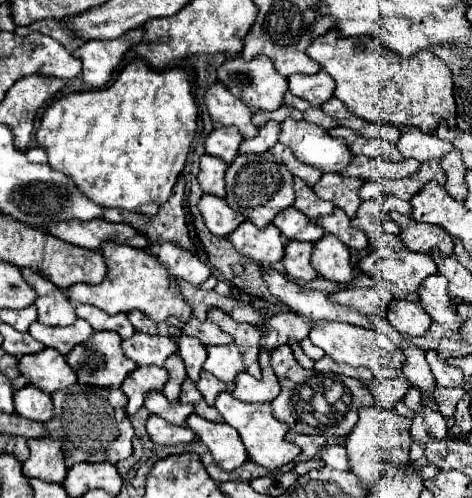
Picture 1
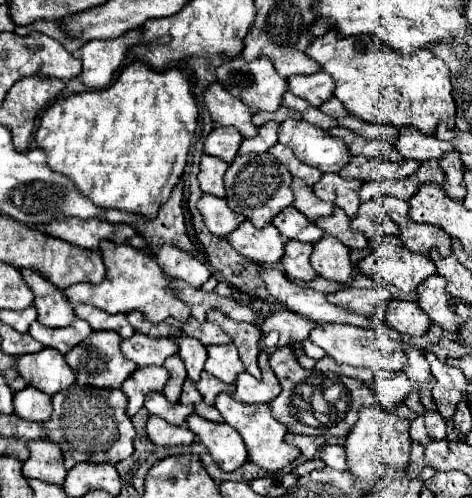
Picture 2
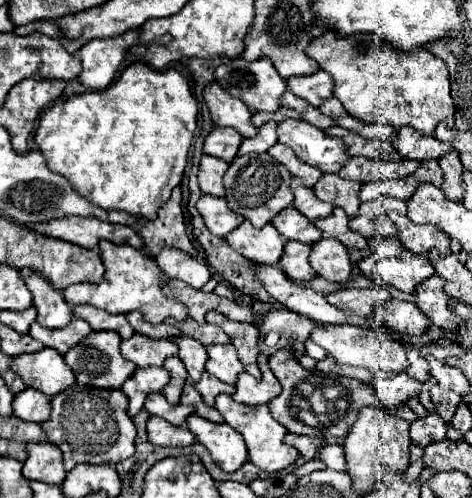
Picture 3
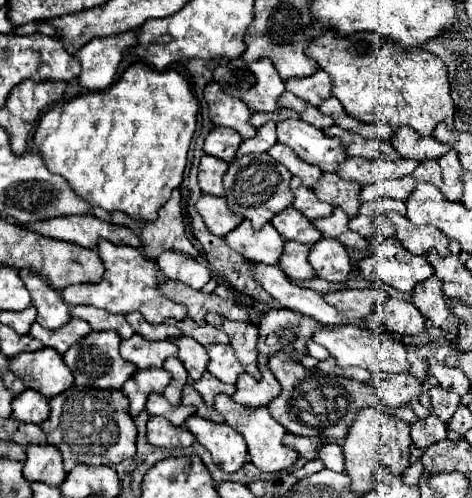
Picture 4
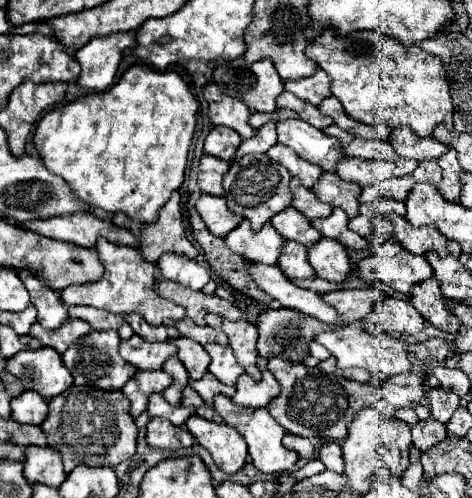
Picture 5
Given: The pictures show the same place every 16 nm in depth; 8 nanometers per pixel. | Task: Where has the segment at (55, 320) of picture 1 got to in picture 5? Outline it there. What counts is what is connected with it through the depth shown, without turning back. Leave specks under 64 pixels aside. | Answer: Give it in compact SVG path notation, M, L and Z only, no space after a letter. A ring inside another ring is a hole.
M18 270L18 276L30 294L32 306L36 302L40 326L46 330L60 328L60 324L64 324L68 320L68 308L62 304L60 294L46 288L42 284L42 280L38 276L34 276L30 270Z

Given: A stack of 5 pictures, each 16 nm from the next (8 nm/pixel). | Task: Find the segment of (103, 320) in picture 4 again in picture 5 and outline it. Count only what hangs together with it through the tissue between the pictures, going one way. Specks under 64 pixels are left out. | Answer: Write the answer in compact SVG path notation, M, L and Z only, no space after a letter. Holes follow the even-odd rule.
M72 306L72 308L68 308L68 314L72 318L86 320L94 330L116 330L122 340L126 340L134 334L132 328L126 324L124 316L120 316L120 314L96 310L96 308L90 308L90 306Z

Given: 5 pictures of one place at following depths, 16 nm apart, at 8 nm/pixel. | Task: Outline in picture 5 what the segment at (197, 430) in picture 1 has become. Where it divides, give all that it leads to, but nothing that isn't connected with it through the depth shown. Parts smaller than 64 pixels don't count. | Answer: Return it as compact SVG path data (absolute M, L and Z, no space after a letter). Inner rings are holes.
M190 416L186 420L186 428L192 432L196 442L200 442L212 454L216 466L222 472L234 474L246 464L248 448L244 438L228 424L216 424L200 416Z

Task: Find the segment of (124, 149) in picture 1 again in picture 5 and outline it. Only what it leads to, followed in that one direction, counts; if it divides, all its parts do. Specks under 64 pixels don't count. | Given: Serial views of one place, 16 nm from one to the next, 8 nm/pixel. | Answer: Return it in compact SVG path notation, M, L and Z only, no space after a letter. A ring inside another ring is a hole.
M134 64L130 66L122 78L112 86L108 88L106 92L100 92L100 94L90 94L82 100L76 100L72 104L60 104L56 106L54 110L46 112L42 116L42 120L38 122L36 126L36 132L34 132L34 148L36 148L36 154L44 160L44 166L56 174L56 176L62 176L66 180L66 184L72 188L72 192L76 194L78 200L86 202L90 208L100 208L100 210L106 210L108 214L116 214L116 212L124 212L128 218L132 218L134 222L142 222L142 224L150 224L150 222L156 222L156 216L158 216L158 210L168 202L168 198L172 196L174 190L178 190L184 182L184 172L186 172L186 162L188 162L188 150L190 150L190 144L192 144L192 136L194 136L194 130L196 130L196 112L198 112L198 100L194 98L194 94L190 92L188 84L176 74L176 72L158 72L146 64Z

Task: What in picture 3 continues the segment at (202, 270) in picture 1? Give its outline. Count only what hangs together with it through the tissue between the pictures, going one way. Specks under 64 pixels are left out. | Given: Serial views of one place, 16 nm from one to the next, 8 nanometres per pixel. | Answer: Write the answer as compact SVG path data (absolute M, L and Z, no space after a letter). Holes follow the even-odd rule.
M164 248L160 252L160 256L156 258L156 264L160 266L160 270L166 278L182 280L196 290L200 290L212 276L208 266L200 264L196 258L186 256L184 252L180 252L176 248Z

